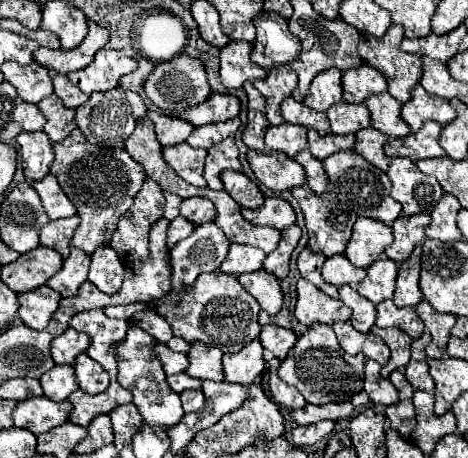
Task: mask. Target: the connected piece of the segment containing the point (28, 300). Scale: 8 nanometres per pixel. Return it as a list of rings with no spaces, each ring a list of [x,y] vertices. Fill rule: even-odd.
[[[42,285],[38,289],[32,289],[28,293],[18,295],[18,317],[28,325],[30,329],[44,329],[48,321],[52,319],[54,311],[60,303],[58,291],[50,289],[48,285]]]

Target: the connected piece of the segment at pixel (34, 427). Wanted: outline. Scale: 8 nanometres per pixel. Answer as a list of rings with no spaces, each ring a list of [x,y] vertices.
[[[32,397],[16,403],[12,421],[16,427],[24,427],[34,435],[40,435],[66,423],[70,411],[72,411],[70,401],[56,403],[46,397]]]

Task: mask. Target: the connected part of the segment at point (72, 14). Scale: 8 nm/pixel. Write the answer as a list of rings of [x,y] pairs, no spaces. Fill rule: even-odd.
[[[48,1],[42,5],[42,29],[48,29],[60,37],[60,43],[64,49],[74,49],[82,43],[82,39],[88,33],[88,19],[82,9],[70,7],[66,1]]]

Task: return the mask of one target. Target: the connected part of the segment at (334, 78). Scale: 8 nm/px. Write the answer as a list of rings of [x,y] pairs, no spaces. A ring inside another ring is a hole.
[[[332,67],[314,77],[302,103],[314,111],[326,111],[330,105],[340,101],[342,101],[342,71]]]

